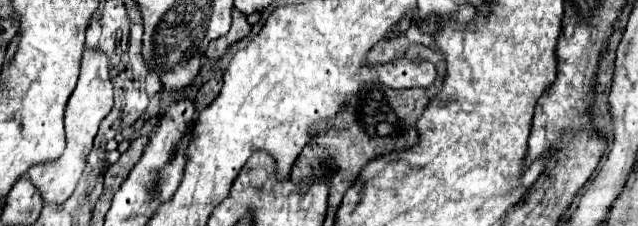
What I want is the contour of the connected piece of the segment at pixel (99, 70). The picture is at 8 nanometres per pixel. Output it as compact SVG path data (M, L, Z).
M99 50L85 52L77 86L75 86L65 109L65 152L59 158L59 162L47 162L47 166L35 166L35 170L29 170L29 178L31 178L33 186L37 188L37 192L41 194L45 204L61 204L73 194L73 190L83 174L87 156L93 148L93 138L97 136L99 124L111 112L111 106L113 106L113 88L109 82L107 56L99 54Z

